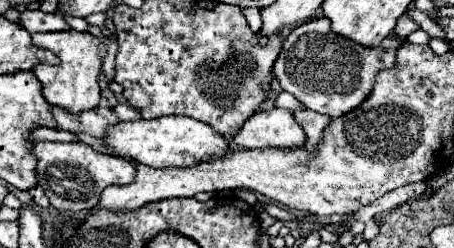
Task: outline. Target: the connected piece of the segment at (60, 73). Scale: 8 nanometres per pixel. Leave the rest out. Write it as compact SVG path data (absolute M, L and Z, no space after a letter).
M70 29L70 31L58 31L58 33L36 33L32 35L32 41L36 47L48 49L60 57L60 65L38 64L32 69L36 79L42 83L44 99L72 113L94 109L100 101L100 87L98 87L98 73L102 67L102 59L98 57L100 39L90 33L78 33Z

